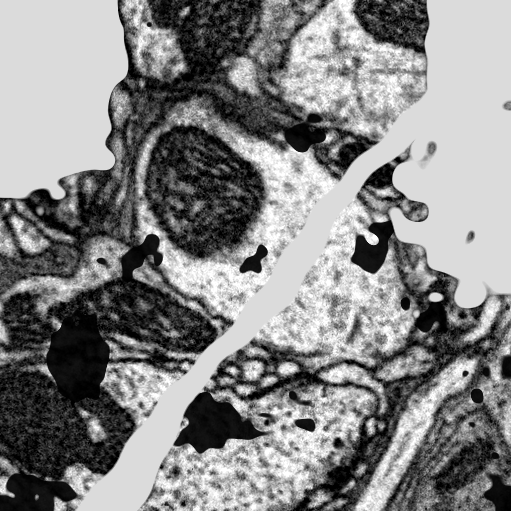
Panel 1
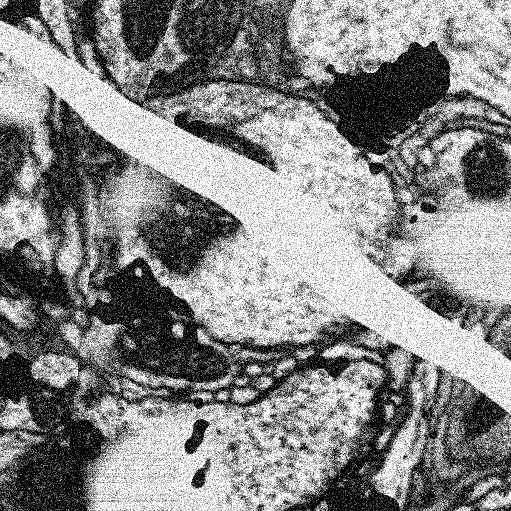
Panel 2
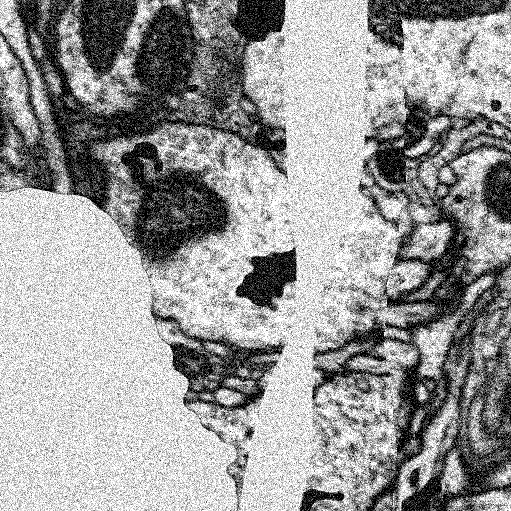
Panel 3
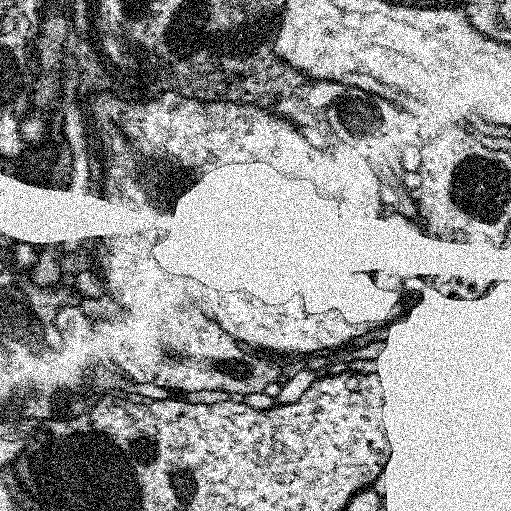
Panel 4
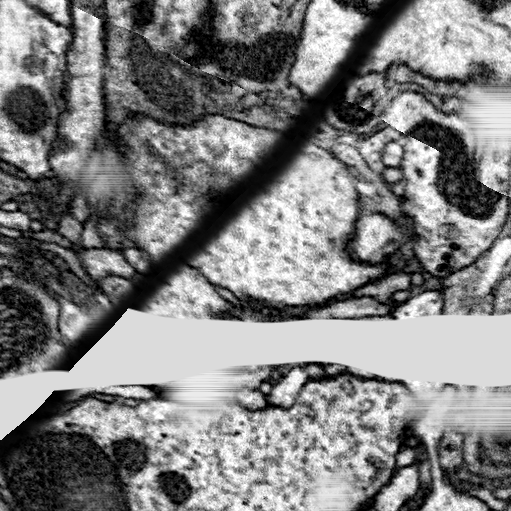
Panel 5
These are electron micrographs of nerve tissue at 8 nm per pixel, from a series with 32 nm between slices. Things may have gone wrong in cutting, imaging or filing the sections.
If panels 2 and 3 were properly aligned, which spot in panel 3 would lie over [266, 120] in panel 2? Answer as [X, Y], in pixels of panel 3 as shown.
[232, 168]

